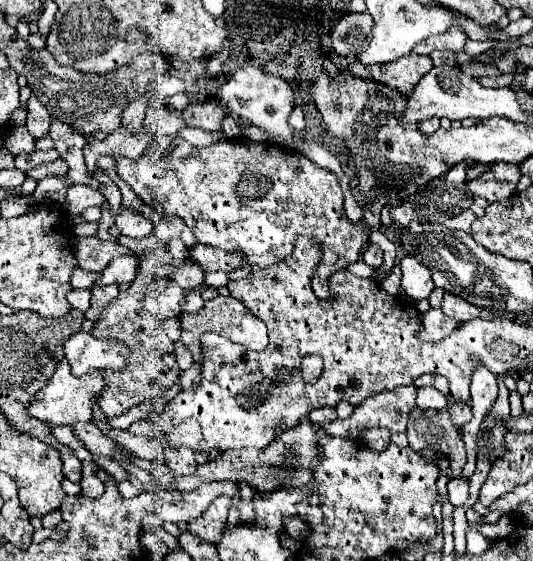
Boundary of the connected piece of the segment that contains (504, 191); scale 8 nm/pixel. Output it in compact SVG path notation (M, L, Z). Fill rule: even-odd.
M470 180L468 188L474 196L486 198L488 202L500 202L500 200L508 200L508 196L512 196L516 192L516 186L510 182L498 182L498 180Z

